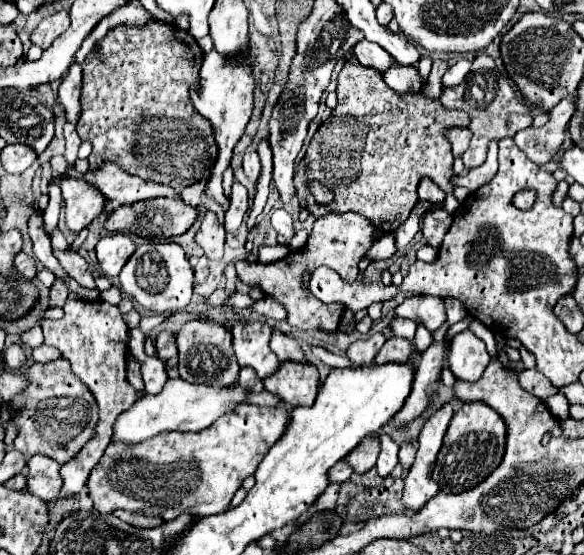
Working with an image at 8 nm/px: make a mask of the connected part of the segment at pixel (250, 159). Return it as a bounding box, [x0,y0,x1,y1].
[244,153,260,183]

